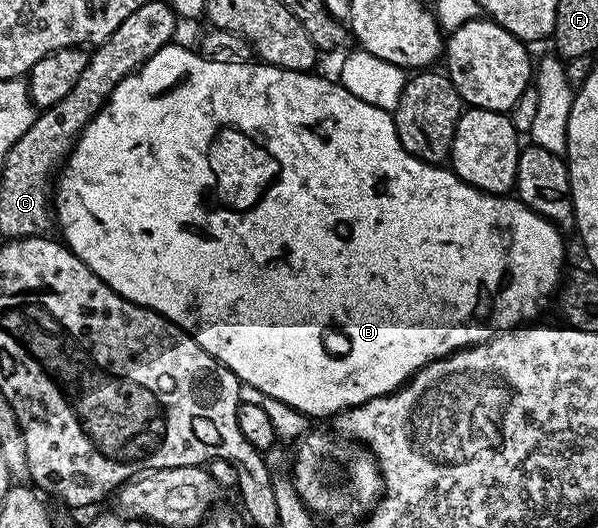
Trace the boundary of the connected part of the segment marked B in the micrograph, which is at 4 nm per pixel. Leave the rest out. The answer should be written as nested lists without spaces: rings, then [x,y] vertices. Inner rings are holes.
[[[178,42],[166,44],[160,50],[156,50],[156,54],[152,54],[149,62],[124,77],[116,86],[116,90],[112,90],[112,94],[106,99],[101,110],[87,122],[82,135],[75,140],[69,156],[61,165],[60,175],[56,180],[56,191],[52,196],[52,216],[57,227],[58,224],[62,227],[63,237],[61,236],[61,239],[66,247],[76,254],[76,258],[80,258],[86,263],[88,270],[92,270],[92,274],[99,276],[109,288],[116,290],[116,294],[120,294],[126,300],[152,310],[163,316],[165,320],[170,320],[176,326],[180,326],[201,348],[208,350],[208,354],[212,354],[212,358],[216,358],[225,368],[232,370],[232,374],[236,374],[242,384],[251,384],[256,390],[292,406],[298,412],[303,412],[307,418],[314,418],[314,416],[333,418],[344,408],[355,408],[372,398],[388,396],[391,392],[398,391],[422,367],[431,364],[433,360],[438,360],[441,356],[450,356],[454,352],[459,352],[461,348],[471,348],[473,344],[483,344],[485,340],[491,340],[499,332],[509,332],[512,328],[533,321],[530,319],[537,314],[538,304],[544,303],[550,295],[550,299],[555,295],[556,289],[563,279],[562,259],[566,256],[562,236],[558,233],[561,232],[559,225],[538,216],[528,205],[517,198],[506,200],[510,198],[502,194],[479,192],[471,184],[465,184],[449,167],[435,166],[420,158],[410,156],[408,150],[404,150],[404,146],[396,134],[393,115],[368,102],[360,102],[360,98],[356,98],[356,94],[349,92],[341,82],[334,81],[333,84],[332,81],[325,80],[322,76],[314,76],[313,71],[284,70],[276,67],[275,64],[212,62],[208,58],[204,58],[201,52],[193,47],[190,48],[181,48]]]

